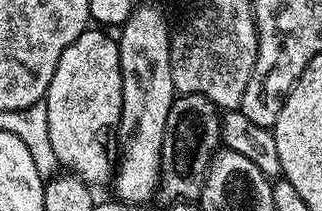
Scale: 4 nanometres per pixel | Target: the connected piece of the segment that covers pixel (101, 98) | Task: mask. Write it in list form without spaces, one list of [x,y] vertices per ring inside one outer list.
[[[85,30],[77,40],[70,42],[58,58],[54,78],[50,78],[48,95],[43,101],[46,104],[47,121],[49,122],[50,143],[57,162],[75,176],[81,176],[90,186],[104,184],[113,179],[118,163],[118,129],[122,114],[122,70],[120,69],[120,46],[115,39],[107,36],[107,31]]]

